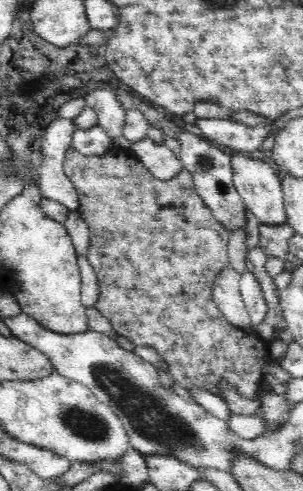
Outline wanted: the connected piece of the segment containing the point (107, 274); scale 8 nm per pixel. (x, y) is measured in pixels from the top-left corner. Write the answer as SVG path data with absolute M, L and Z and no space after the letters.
M113 144L105 154L97 156L85 156L71 146L65 153L63 162L65 175L69 177L69 180L73 183L73 187L75 187L75 190L78 192L80 202L78 211L81 217L83 217L83 220L87 223L87 228L89 229L87 258L91 266L95 269L95 275L97 275L97 288L99 289L99 298L97 298L97 302L95 302L95 307L105 318L111 321L111 327L113 327L115 334L130 339L136 346L152 346L156 348L158 352L162 354L163 359L167 361L169 367L171 367L173 379L175 379L177 384L183 386L187 390L193 387L199 387L219 397L220 392L217 391L219 391L220 388L218 388L218 385L222 379L225 379L226 382L229 382L229 385L233 385L233 387L239 391L239 395L243 395L245 399L253 399L262 381L262 371L265 364L267 362L272 362L268 347L269 342L264 341L251 329L233 326L233 324L222 315L222 312L218 309L216 302L213 300L212 290L214 280L221 270L229 265L228 244L230 232L225 228L222 222L213 216L212 210L204 203L201 195L195 190L191 173L187 170L183 170L179 172L179 174L176 174L171 180L159 180L149 172L130 149L123 149L115 144Z

